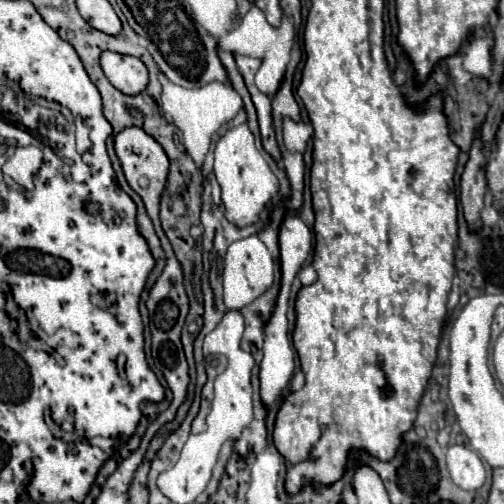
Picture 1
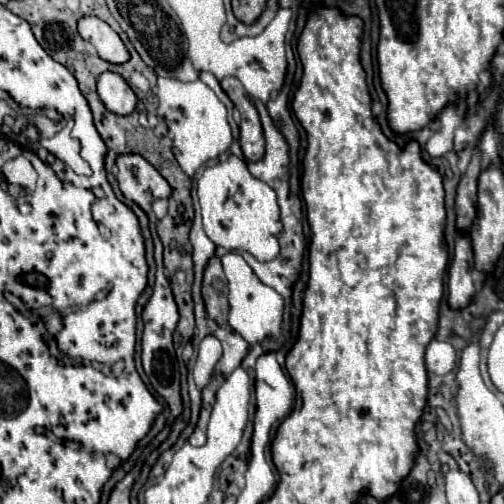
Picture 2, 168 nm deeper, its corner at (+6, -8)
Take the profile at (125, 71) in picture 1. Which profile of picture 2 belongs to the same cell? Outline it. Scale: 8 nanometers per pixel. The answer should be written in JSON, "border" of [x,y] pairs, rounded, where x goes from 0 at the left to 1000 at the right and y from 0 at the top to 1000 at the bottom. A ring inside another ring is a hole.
{"border":[[[202,143],[194,151],[194,187],[206,210],[226,226],[258,226],[270,214],[270,187],[234,143]]]}

